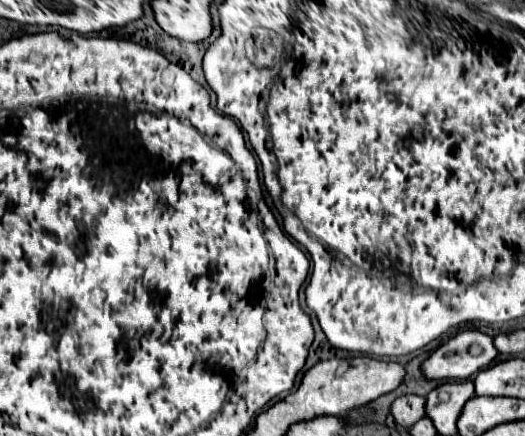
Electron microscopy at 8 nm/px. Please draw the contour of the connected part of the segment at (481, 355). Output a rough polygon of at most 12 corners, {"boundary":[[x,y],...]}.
{"boundary":[[465,330],[423,360],[427,380],[467,380],[495,360],[493,338]]}

